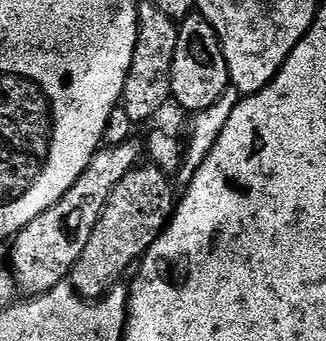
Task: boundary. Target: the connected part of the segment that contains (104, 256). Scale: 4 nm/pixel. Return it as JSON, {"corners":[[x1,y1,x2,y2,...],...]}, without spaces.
{"corners":[[155,163,144,164,137,164,118,183,118,187,114,187,94,227,94,235,90,235,90,243,86,243,86,251,82,251,78,263,72,268,70,284,85,299,102,297,117,288,123,282,120,280,124,272,128,268,131,270,143,258,172,219,178,201,175,196,172,198,169,174]]}

